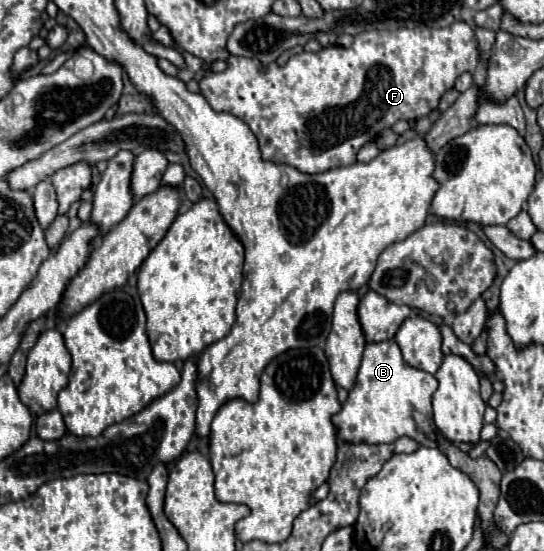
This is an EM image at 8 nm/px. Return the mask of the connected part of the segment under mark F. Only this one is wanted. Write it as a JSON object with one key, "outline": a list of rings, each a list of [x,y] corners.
{"outline":[[[457,20],[447,28],[399,28],[399,30],[369,30],[369,32],[361,32],[355,36],[353,46],[343,48],[343,46],[327,46],[315,54],[311,52],[301,52],[289,58],[289,62],[281,68],[275,62],[269,64],[265,70],[261,70],[261,62],[259,60],[237,60],[237,56],[229,56],[229,66],[227,70],[215,74],[215,72],[207,72],[199,84],[201,94],[209,100],[211,108],[217,112],[229,112],[241,120],[247,122],[247,126],[253,130],[253,134],[259,140],[259,148],[265,160],[271,162],[283,162],[283,164],[291,164],[293,168],[297,168],[299,172],[307,172],[307,174],[317,174],[317,172],[325,172],[329,168],[337,168],[337,166],[349,166],[353,162],[357,162],[357,152],[363,144],[371,142],[377,138],[377,134],[383,128],[391,128],[397,120],[407,120],[407,122],[415,122],[423,116],[427,116],[431,110],[437,108],[441,96],[453,88],[455,80],[463,74],[463,72],[475,72],[477,64],[479,64],[479,46],[477,46],[477,38],[475,38],[475,30],[463,22]]]}

